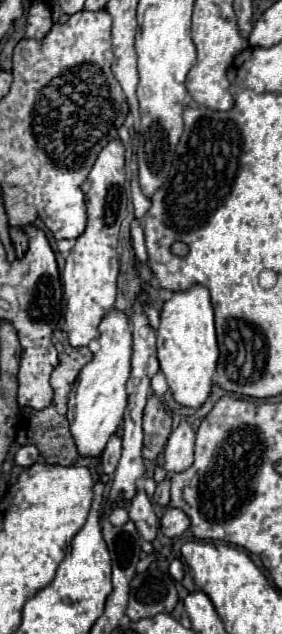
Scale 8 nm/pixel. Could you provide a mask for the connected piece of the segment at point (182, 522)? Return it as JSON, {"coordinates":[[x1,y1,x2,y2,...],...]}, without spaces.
{"coordinates":[[167,508,167,512,161,518,161,532,169,538,177,538,189,528,189,524,191,522,185,512,181,512,177,508]]}

